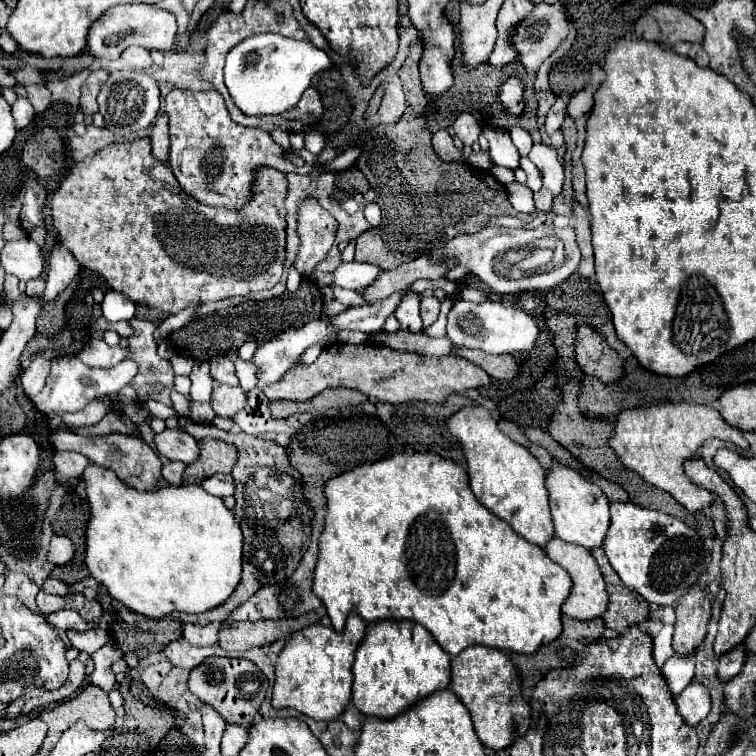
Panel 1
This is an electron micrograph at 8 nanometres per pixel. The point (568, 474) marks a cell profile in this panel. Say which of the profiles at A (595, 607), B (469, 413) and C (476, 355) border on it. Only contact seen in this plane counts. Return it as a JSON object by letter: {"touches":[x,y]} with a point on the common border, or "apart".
{"A":{"touches":[572,543]},"B":{"touches":[548,503]},"C":"apart"}

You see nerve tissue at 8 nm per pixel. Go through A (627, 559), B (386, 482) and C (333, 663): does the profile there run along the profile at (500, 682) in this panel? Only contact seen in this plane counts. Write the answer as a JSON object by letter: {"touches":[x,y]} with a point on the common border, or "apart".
{"A":"apart","B":{"touches":[480,644]},"C":"apart"}

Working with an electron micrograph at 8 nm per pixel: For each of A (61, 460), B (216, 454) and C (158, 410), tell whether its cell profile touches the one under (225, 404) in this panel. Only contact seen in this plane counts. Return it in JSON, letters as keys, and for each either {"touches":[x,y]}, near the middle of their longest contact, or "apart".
{"A":"apart","B":"apart","C":"apart"}

